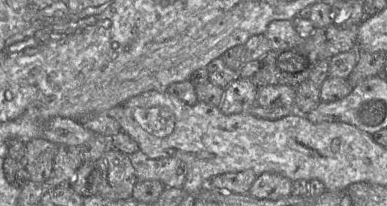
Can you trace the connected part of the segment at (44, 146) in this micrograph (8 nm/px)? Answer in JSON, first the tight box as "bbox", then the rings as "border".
{"bbox":[25,137,58,183],"border":[[[40,137],[25,143],[25,148],[25,168],[29,172],[30,180],[37,183],[47,181],[52,175],[58,145]]]}

